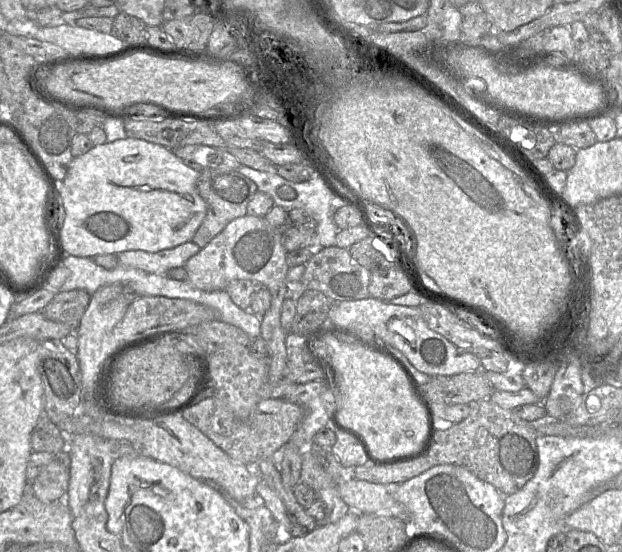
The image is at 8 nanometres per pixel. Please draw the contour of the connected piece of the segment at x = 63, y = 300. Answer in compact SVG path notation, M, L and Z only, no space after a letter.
M83 289L58 292L42 311L49 320L77 329L87 310L91 295Z

